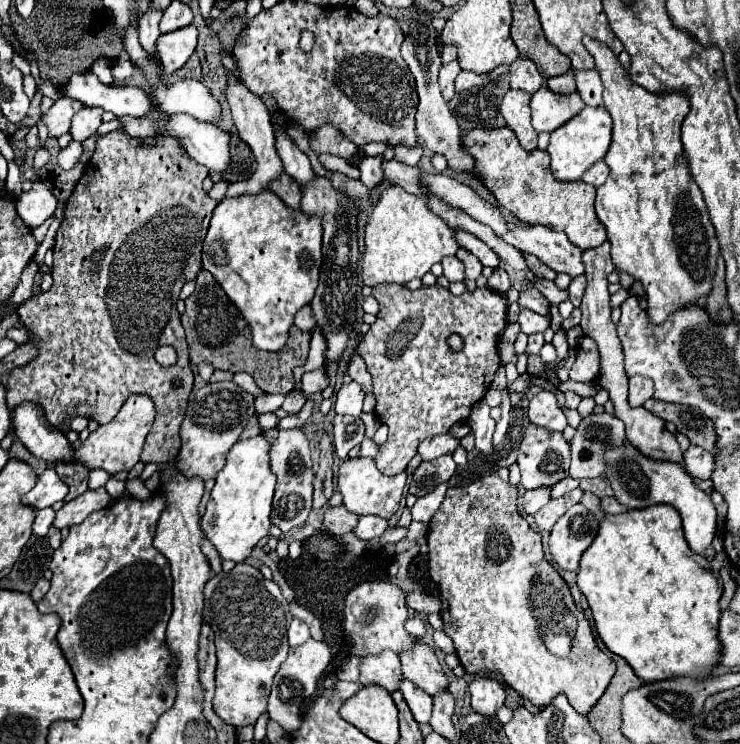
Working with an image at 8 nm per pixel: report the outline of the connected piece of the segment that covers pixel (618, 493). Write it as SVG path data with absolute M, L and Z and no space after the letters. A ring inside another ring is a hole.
M629 442L621 448L613 448L605 454L609 468L607 468L607 480L613 486L615 498L625 504L627 508L645 508L651 504L671 504L683 518L683 530L685 538L689 542L689 548L697 554L705 554L705 550L711 546L715 530L717 530L717 510L711 502L711 498L699 490L683 466L669 464L669 462L657 462L647 460L643 454L639 454Z

